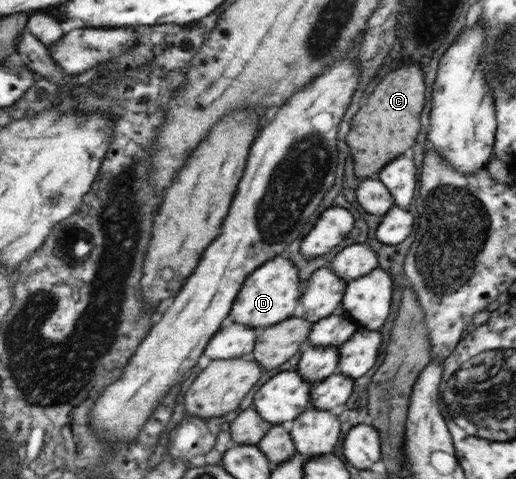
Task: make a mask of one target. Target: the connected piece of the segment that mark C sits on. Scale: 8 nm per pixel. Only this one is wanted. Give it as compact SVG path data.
M418 66L400 68L396 72L390 72L390 76L386 76L386 80L382 80L372 90L366 104L356 112L356 116L352 118L348 138L346 138L346 144L352 150L356 176L376 174L386 162L414 148L416 138L422 136L420 112L424 108L424 98L431 97L424 96L426 92L424 76L426 74L420 72Z

